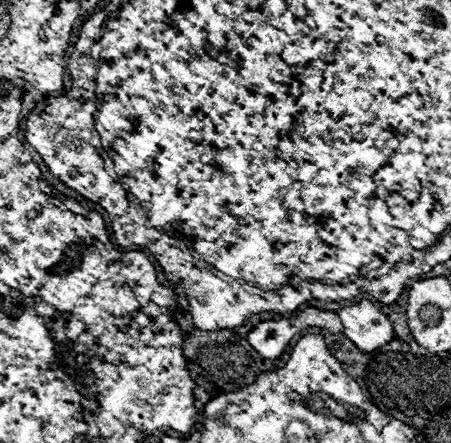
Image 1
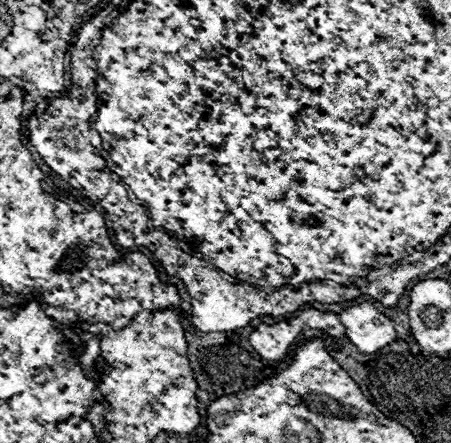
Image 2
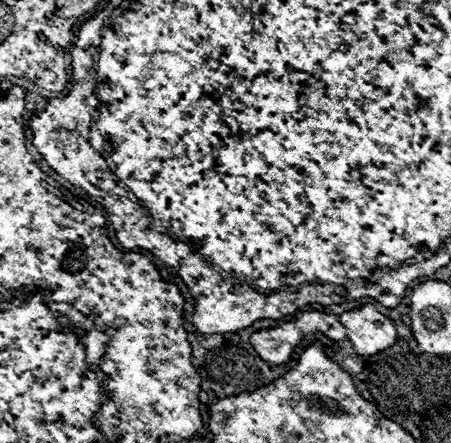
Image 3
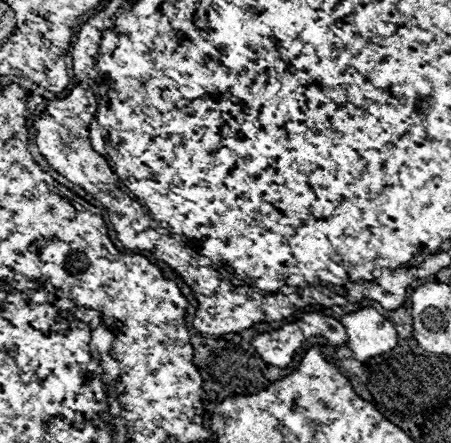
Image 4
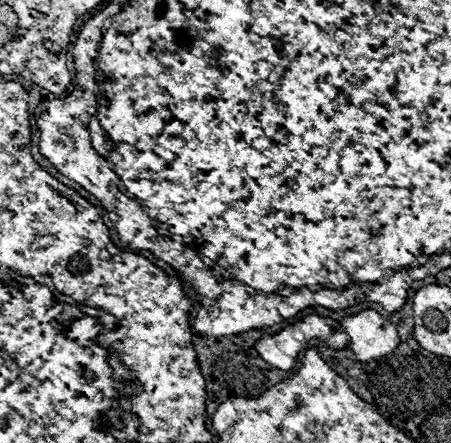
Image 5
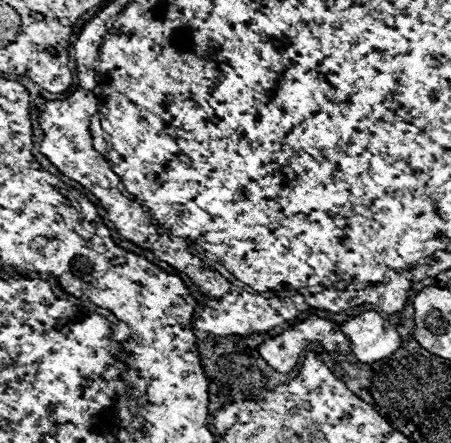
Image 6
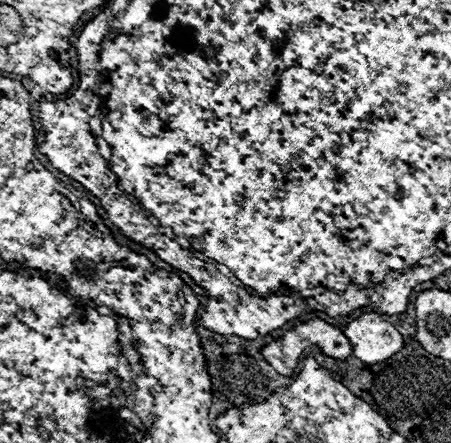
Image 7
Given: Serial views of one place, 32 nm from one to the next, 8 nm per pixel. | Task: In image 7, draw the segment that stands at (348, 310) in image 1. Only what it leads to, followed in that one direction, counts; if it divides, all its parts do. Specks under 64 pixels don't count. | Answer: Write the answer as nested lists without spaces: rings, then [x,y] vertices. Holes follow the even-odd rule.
[[[366,312],[348,322],[344,326],[344,334],[352,344],[352,354],[364,364],[382,362],[404,346],[402,334],[376,312]]]

